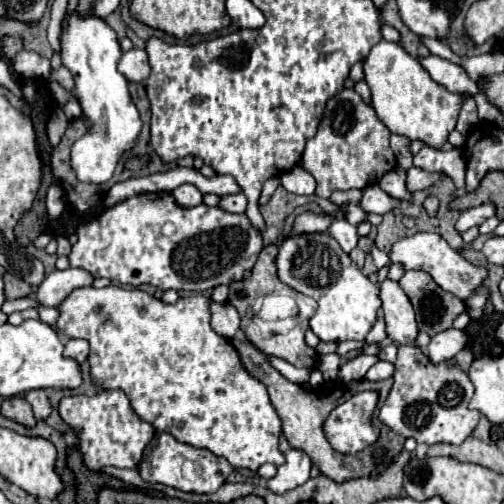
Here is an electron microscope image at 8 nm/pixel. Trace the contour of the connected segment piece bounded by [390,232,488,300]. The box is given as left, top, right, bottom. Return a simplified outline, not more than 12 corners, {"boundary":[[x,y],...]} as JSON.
{"boundary":[[418,232],[392,246],[390,260],[428,272],[460,300],[488,270],[468,262],[440,234]]}

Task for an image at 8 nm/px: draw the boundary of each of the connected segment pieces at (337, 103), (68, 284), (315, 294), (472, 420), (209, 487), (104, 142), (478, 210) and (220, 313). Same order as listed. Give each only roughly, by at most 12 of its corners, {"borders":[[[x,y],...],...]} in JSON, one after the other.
{"borders":[[[358,92],[326,102],[302,168],[316,196],[394,168],[390,132]],[[82,268],[54,270],[38,286],[34,300],[58,306],[74,288],[90,286]],[[328,234],[278,246],[278,278],[318,302],[322,340],[364,340],[380,288]],[[400,346],[378,420],[428,446],[462,444],[480,412],[456,360]],[[166,432],[138,470],[146,482],[212,494],[234,468]],[[94,8],[62,18],[62,64],[90,120],[80,182],[108,182],[142,128]],[[494,204],[464,210],[456,222],[462,234],[494,216]],[[210,302],[212,326],[232,338],[240,326],[234,306]]]}

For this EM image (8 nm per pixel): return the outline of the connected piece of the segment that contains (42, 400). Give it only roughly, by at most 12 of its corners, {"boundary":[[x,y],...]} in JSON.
{"boundary":[[30,390],[24,398],[32,404],[34,416],[46,420],[52,404],[44,390]]}

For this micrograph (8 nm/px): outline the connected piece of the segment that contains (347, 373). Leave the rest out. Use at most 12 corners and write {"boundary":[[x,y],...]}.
{"boundary":[[358,356],[340,366],[338,382],[348,384],[368,372],[378,356]]}

